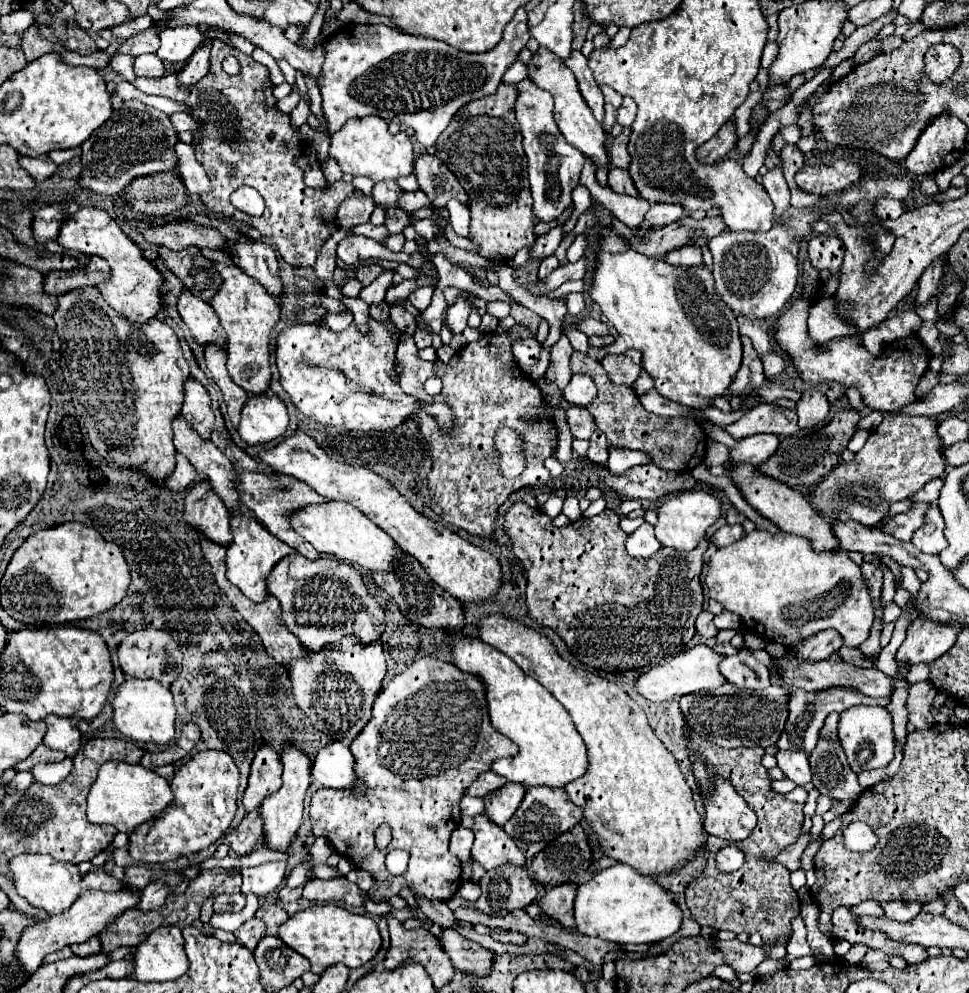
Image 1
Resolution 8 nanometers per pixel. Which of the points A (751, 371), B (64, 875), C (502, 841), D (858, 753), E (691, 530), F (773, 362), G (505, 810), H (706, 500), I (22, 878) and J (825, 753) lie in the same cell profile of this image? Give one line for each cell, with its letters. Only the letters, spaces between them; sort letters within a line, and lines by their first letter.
A
B I
C
D
E H
F
G
J

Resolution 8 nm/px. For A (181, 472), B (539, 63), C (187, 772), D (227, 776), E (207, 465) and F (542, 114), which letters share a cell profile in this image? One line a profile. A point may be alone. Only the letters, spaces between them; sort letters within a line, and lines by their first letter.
A
B
C D
E
F

